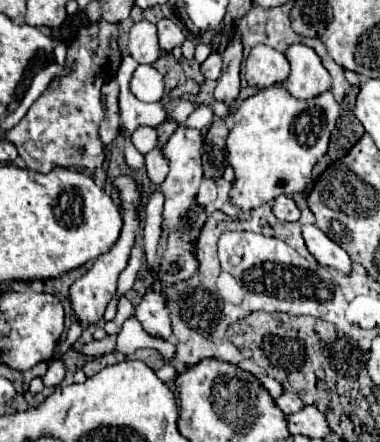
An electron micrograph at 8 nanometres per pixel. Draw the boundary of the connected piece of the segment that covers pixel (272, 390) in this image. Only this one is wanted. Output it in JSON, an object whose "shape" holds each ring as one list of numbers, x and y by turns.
{"shape":[[255,374,255,378,261,382,261,386,271,394,271,396,279,396,281,392,283,392,283,388,281,388,281,384,277,382,277,380,273,380,273,378,269,378,267,374]]}

